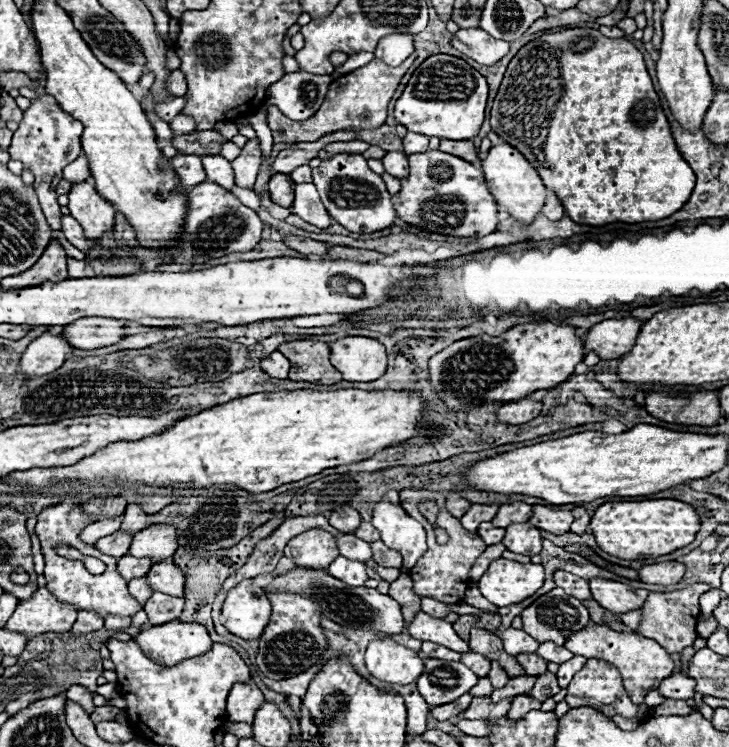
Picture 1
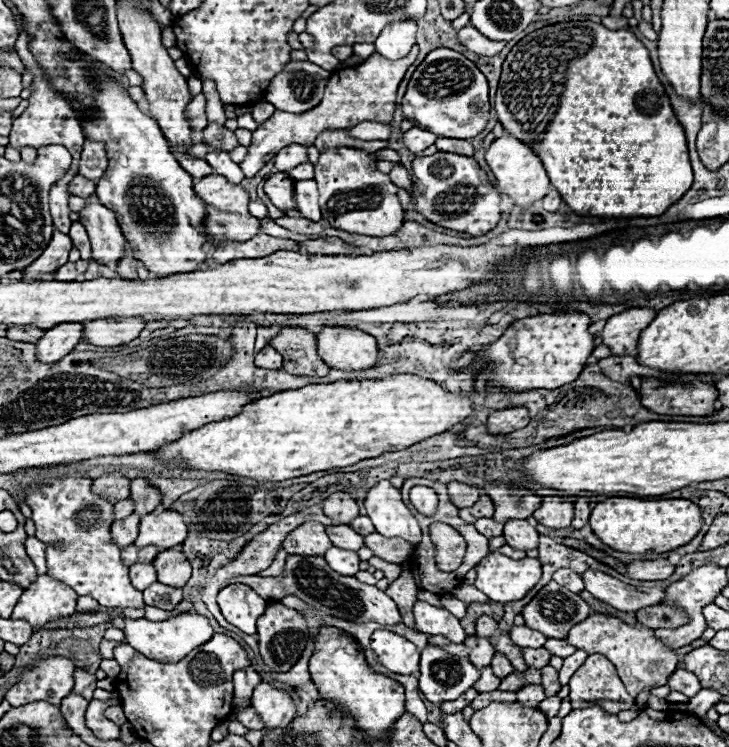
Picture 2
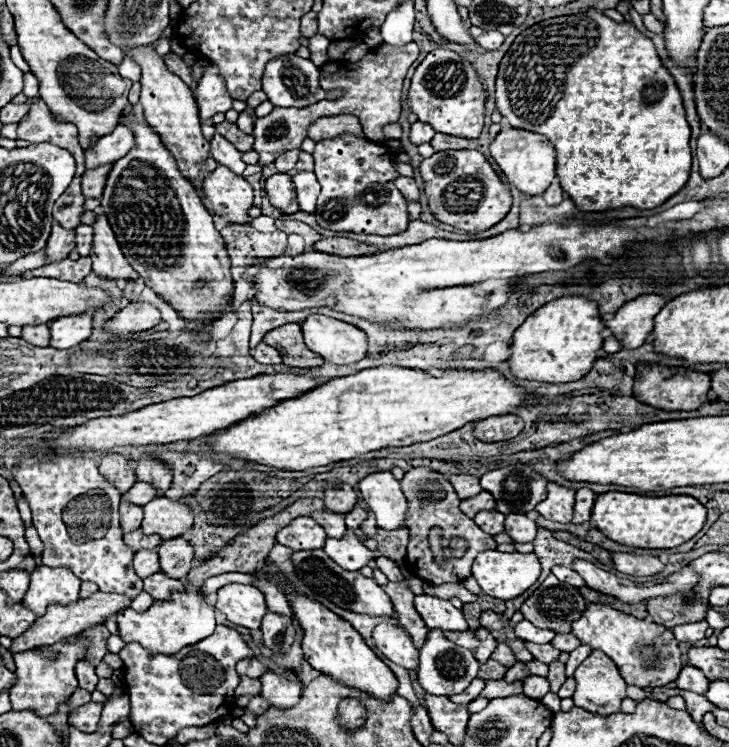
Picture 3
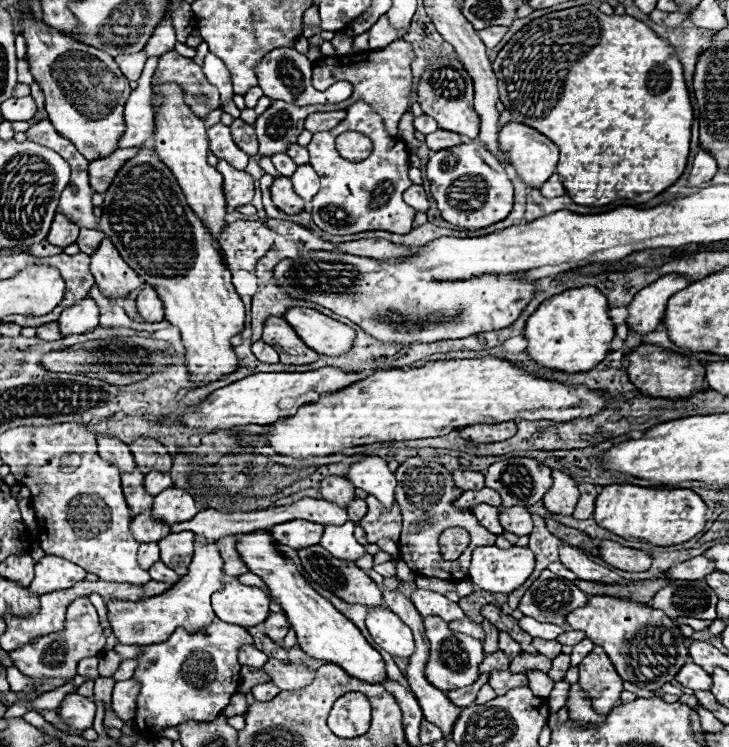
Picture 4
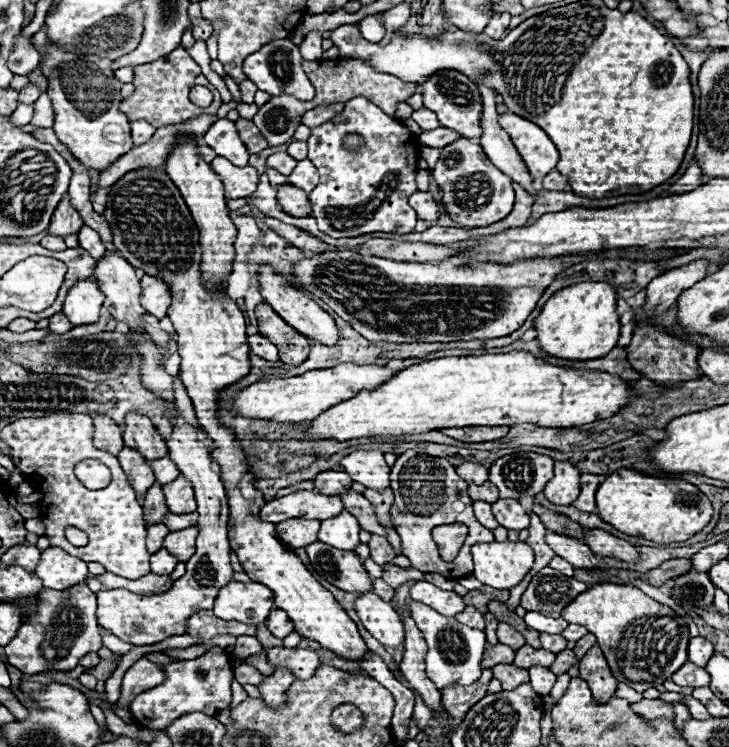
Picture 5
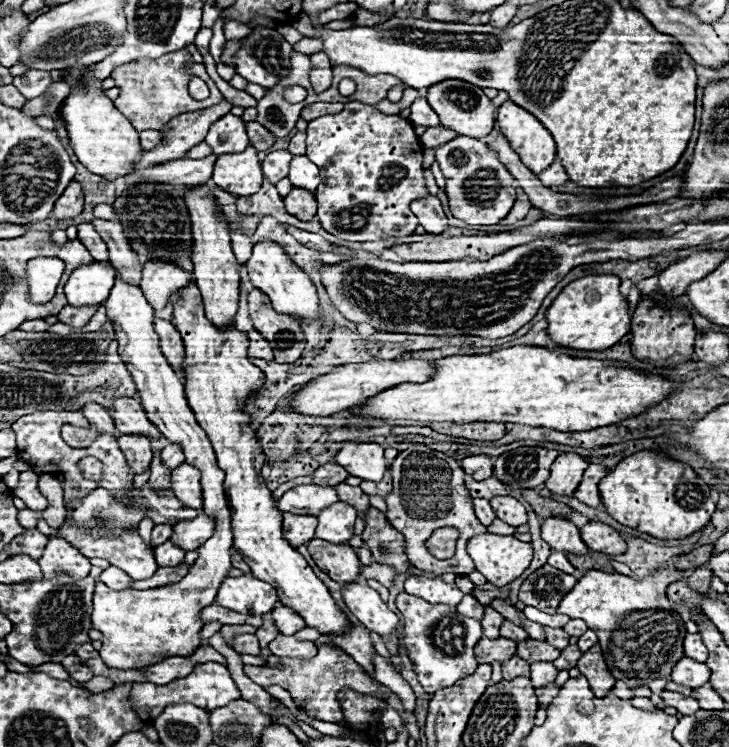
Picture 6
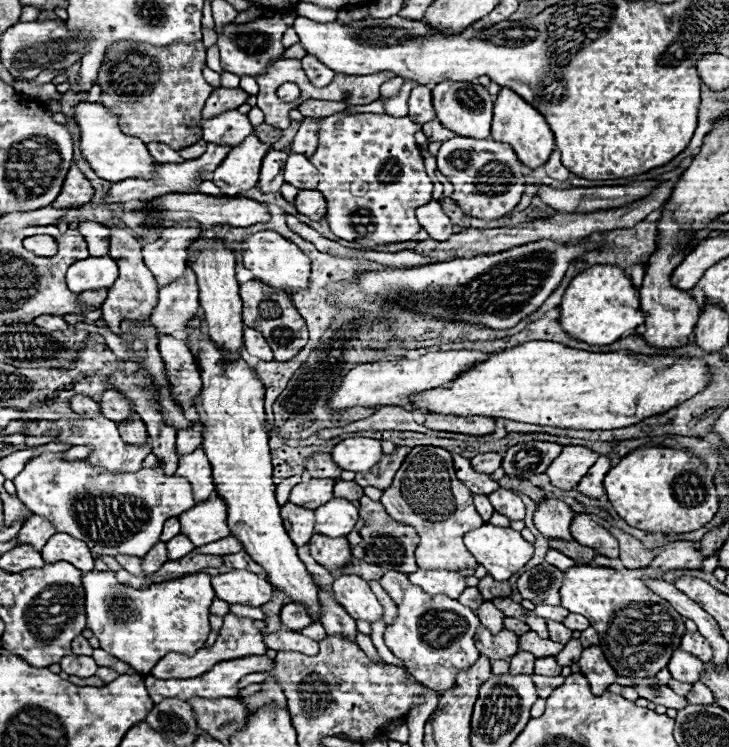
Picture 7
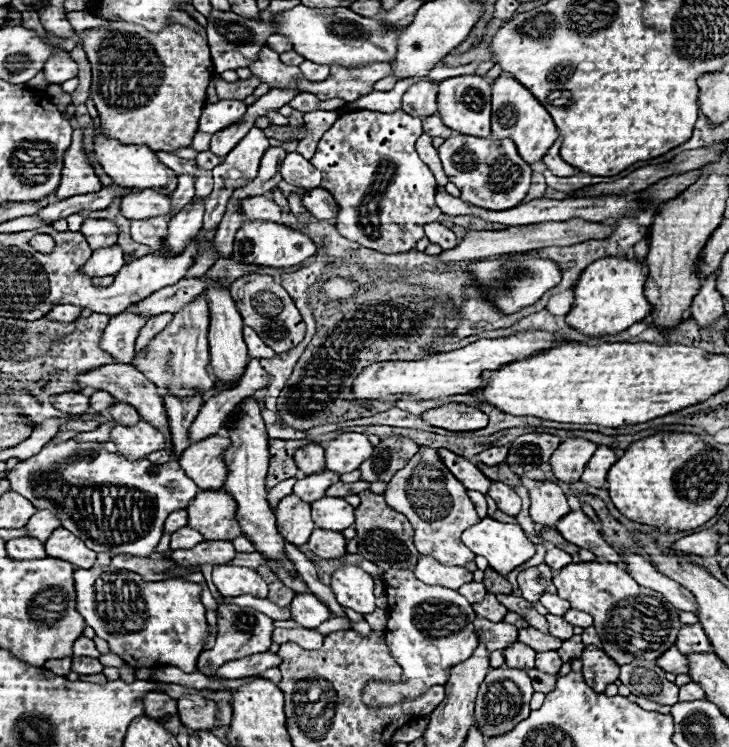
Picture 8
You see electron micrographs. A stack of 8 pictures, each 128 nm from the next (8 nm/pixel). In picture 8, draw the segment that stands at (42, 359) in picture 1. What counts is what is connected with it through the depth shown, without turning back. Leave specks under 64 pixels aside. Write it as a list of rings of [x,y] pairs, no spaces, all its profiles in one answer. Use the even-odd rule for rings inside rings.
[[[116,244],[110,248],[96,250],[82,266],[82,272],[88,274],[90,278],[104,278],[104,276],[116,276],[122,266],[124,266],[124,252]]]

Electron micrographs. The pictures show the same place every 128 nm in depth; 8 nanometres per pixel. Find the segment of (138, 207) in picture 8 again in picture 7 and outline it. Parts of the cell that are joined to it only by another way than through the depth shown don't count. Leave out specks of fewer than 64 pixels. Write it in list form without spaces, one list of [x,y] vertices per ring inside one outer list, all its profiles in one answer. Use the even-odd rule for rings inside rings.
[[[166,194],[154,198],[148,208],[158,208],[158,214],[166,220],[188,220],[196,218],[202,226],[222,224],[222,226],[236,226],[236,228],[248,228],[258,222],[266,222],[270,218],[264,204],[248,200],[248,198],[214,198],[204,194]]]

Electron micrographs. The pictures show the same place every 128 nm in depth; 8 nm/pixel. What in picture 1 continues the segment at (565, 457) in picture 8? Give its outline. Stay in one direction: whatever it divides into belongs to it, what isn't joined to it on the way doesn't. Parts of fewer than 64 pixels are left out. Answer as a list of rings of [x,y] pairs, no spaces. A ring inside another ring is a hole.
[[[534,506],[530,524],[538,526],[540,530],[546,530],[550,534],[566,534],[570,532],[570,524],[574,522],[574,516],[570,510],[554,510],[548,506]]]

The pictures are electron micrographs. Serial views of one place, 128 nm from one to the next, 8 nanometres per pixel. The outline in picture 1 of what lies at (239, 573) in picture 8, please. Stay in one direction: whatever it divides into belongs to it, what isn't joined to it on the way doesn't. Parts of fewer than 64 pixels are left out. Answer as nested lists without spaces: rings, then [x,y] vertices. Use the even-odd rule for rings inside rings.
[[[242,580],[228,592],[222,606],[222,616],[226,618],[224,626],[230,634],[244,640],[258,640],[270,618],[270,602],[266,592],[254,586],[252,580]]]

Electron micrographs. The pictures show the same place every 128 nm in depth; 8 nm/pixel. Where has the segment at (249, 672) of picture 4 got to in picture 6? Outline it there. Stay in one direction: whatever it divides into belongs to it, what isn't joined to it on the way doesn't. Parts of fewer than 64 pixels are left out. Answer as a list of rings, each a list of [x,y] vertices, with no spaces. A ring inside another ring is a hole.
[[[264,614],[262,616],[262,626],[256,630],[256,636],[260,638],[260,656],[262,658],[268,658],[270,656],[270,650],[268,650],[268,642],[272,642],[272,638],[276,638],[278,630],[270,618],[270,614]]]

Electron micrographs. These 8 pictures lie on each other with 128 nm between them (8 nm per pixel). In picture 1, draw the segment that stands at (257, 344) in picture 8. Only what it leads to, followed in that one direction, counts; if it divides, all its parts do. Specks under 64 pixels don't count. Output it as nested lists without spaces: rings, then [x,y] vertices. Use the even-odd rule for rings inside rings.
[[[272,352],[268,360],[262,360],[262,370],[274,378],[288,378],[290,362],[280,352]]]

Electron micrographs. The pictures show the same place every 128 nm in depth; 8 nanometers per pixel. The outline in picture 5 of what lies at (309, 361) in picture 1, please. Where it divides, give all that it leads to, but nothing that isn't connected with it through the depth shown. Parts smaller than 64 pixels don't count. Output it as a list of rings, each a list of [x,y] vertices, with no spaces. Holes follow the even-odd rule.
[[[260,304],[256,308],[256,318],[260,334],[278,346],[280,360],[284,364],[298,366],[308,358],[310,354],[308,338],[304,338],[300,332],[288,326],[268,304]]]

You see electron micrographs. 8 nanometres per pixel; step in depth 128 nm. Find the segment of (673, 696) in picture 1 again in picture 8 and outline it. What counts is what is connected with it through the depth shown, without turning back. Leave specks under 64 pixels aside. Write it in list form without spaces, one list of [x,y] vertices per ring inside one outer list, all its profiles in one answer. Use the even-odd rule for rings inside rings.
[[[672,646],[668,652],[664,652],[656,664],[666,670],[666,672],[672,672],[674,676],[680,676],[680,674],[688,674],[688,656],[682,654],[676,646]]]

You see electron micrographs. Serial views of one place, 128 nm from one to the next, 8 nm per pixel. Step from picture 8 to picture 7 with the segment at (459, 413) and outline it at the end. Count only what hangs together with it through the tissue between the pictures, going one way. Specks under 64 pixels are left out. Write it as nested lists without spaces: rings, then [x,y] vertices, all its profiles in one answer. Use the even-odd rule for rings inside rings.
[[[428,414],[426,428],[442,430],[442,432],[456,432],[456,434],[470,434],[470,436],[488,436],[496,430],[492,418],[476,418],[476,416],[436,416]]]

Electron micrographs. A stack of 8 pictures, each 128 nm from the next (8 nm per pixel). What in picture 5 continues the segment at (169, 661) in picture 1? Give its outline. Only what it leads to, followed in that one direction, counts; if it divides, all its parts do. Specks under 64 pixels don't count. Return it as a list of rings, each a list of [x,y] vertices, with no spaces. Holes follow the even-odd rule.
[[[172,418],[172,420],[174,420],[172,424],[174,432],[166,442],[168,442],[172,462],[176,462],[180,474],[184,474],[184,478],[188,478],[194,486],[196,500],[198,500],[198,514],[200,514],[198,520],[200,532],[196,538],[196,552],[186,564],[186,574],[178,578],[170,590],[156,596],[138,596],[128,590],[98,592],[98,610],[96,610],[98,624],[110,630],[120,640],[134,646],[150,646],[172,636],[182,636],[186,620],[200,610],[212,610],[218,590],[224,588],[234,574],[230,566],[230,544],[226,534],[228,496],[224,484],[220,476],[212,472],[210,452],[196,438],[196,428],[192,428],[184,418]]]

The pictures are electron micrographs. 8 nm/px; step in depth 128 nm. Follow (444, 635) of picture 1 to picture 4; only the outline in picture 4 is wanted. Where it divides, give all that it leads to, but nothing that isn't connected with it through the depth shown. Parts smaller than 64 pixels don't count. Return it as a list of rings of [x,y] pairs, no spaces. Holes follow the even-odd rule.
[[[416,588],[412,592],[412,602],[422,616],[438,616],[444,622],[454,622],[454,620],[464,618],[464,612],[460,610],[458,604],[454,604],[446,596],[430,592],[430,590]]]

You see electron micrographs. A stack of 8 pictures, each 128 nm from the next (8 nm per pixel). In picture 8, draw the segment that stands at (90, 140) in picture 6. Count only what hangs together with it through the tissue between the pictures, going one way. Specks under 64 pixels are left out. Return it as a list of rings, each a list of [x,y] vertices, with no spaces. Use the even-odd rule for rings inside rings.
[[[96,126],[96,136],[94,136],[94,156],[96,162],[104,168],[104,172],[114,180],[114,184],[124,186],[124,188],[152,188],[164,194],[170,194],[176,184],[178,184],[178,176],[172,174],[172,170],[168,170],[158,158],[156,152],[150,150],[148,146],[136,146],[136,144],[120,144],[108,136],[104,136],[100,132],[100,126]]]

